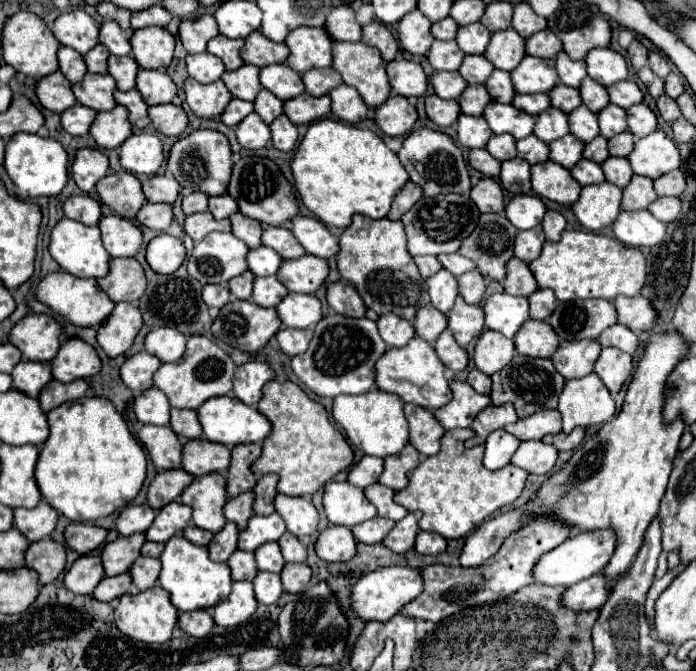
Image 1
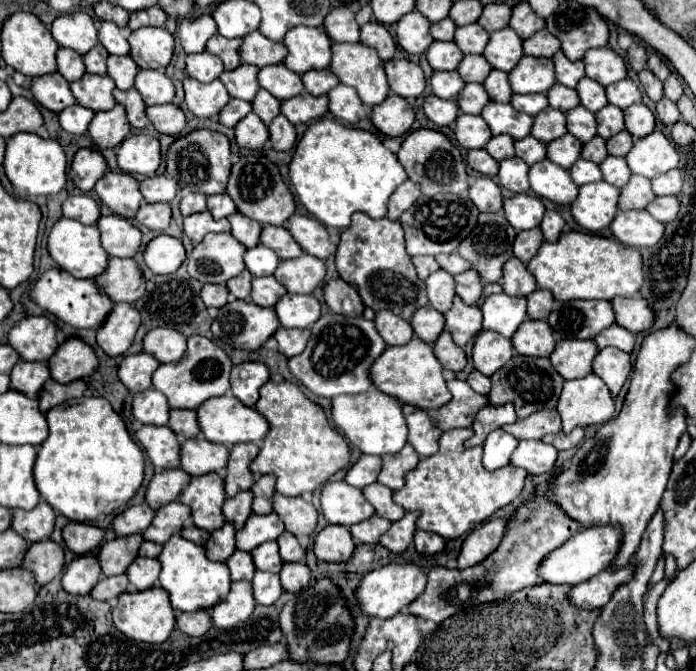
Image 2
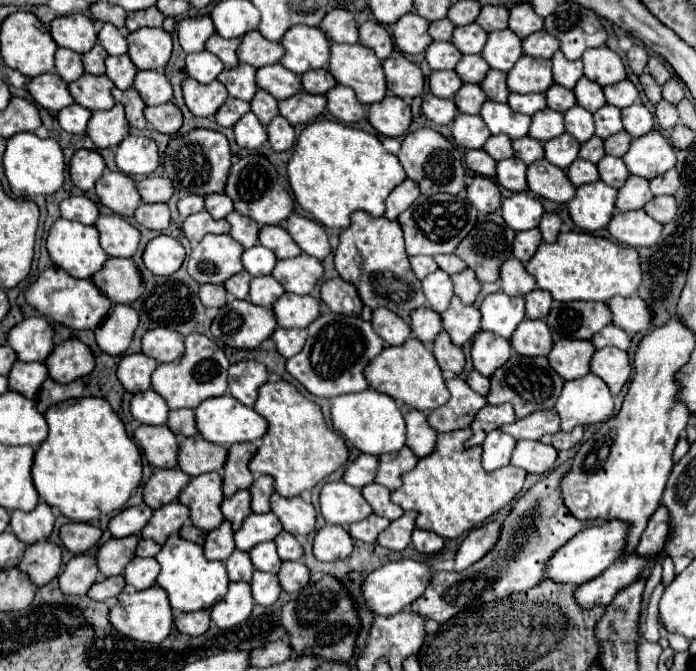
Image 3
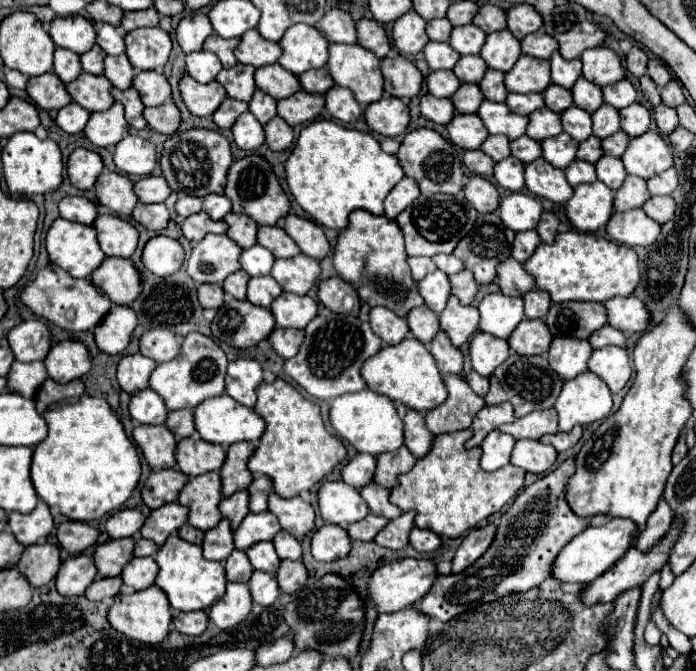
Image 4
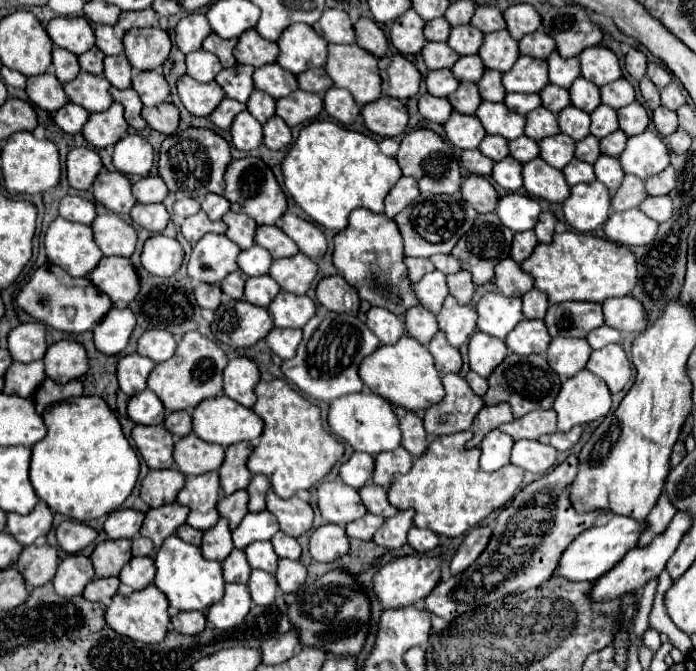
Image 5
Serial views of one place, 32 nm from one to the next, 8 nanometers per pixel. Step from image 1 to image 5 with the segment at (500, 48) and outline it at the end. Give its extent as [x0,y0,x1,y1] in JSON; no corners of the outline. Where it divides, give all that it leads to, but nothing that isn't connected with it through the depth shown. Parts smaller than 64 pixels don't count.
[478,30,520,72]

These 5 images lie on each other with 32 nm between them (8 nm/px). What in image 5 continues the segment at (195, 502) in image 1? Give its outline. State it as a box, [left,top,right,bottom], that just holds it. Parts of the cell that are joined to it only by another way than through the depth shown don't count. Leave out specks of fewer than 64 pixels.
[178,472,220,530]

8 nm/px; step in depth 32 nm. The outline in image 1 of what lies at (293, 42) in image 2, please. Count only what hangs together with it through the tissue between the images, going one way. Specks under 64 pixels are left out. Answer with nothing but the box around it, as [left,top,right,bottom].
[286,28,332,74]

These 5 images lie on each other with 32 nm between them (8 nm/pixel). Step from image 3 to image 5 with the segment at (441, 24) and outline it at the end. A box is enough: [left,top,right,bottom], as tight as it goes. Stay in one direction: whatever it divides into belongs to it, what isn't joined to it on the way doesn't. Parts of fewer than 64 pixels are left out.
[424,18,452,42]

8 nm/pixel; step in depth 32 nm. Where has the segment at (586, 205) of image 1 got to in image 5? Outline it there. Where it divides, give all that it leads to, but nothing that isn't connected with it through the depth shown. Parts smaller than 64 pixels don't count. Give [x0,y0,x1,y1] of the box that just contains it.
[564,182,610,232]

